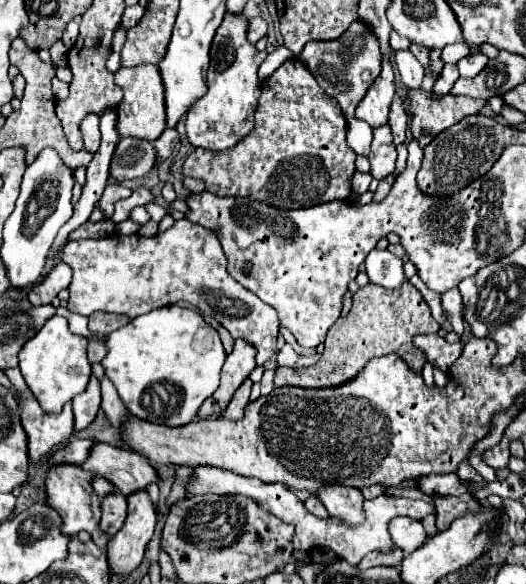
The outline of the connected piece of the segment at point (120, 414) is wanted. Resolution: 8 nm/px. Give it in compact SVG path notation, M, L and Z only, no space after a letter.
M107 378L101 380L101 396L103 396L101 408L105 410L109 422L117 430L121 430L121 424L125 424L125 418L129 416L129 410L125 408L125 404L121 404L121 398L117 396L117 390L113 388L113 384Z

